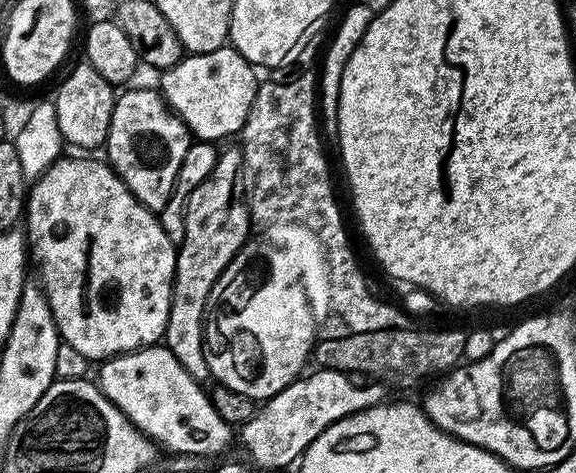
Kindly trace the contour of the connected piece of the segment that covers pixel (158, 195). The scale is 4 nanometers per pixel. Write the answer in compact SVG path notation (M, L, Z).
M132 87L116 96L107 140L107 159L130 193L148 211L160 213L175 189L175 177L179 177L179 165L183 165L183 157L187 157L191 136L188 125L165 102L160 90Z

